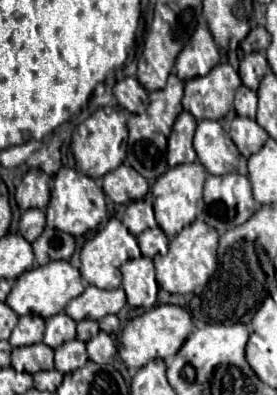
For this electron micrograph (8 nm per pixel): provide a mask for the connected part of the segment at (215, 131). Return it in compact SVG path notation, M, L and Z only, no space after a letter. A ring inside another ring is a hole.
M200 120L194 134L194 150L198 160L210 174L234 172L240 153L216 120Z

